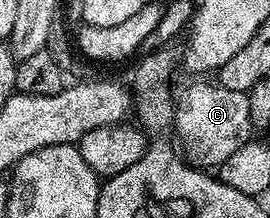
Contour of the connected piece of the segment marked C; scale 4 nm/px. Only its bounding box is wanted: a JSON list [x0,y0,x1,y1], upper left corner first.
[173,81,253,169]

